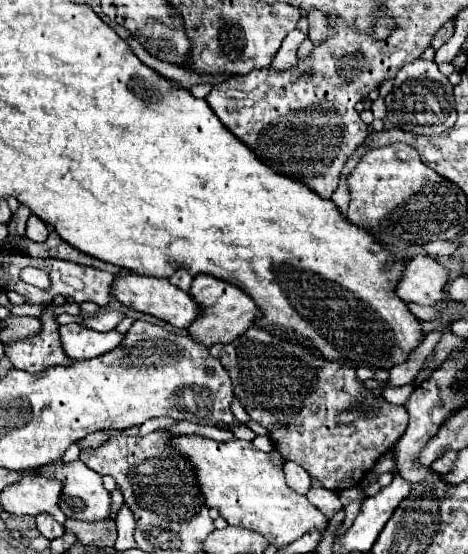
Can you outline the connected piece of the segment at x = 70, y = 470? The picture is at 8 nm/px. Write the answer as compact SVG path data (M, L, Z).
M80 460L70 462L70 464L60 464L60 462L48 464L48 466L42 466L38 470L38 474L46 476L46 478L56 478L64 484L62 494L60 494L60 508L64 510L64 514L68 518L82 520L82 522L100 522L100 520L110 518L112 498L110 498L110 492L102 484L102 476L96 474L94 470L90 470L88 466L84 466Z

